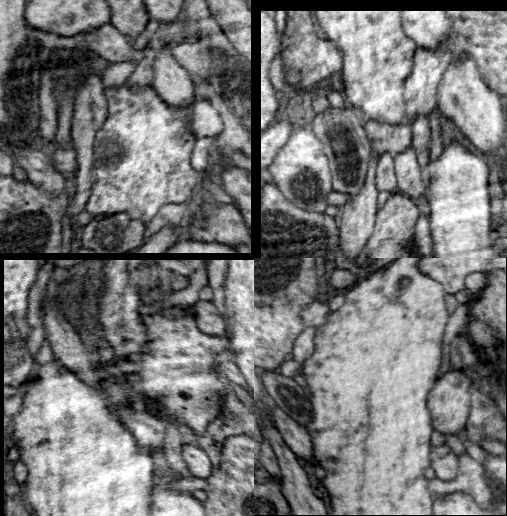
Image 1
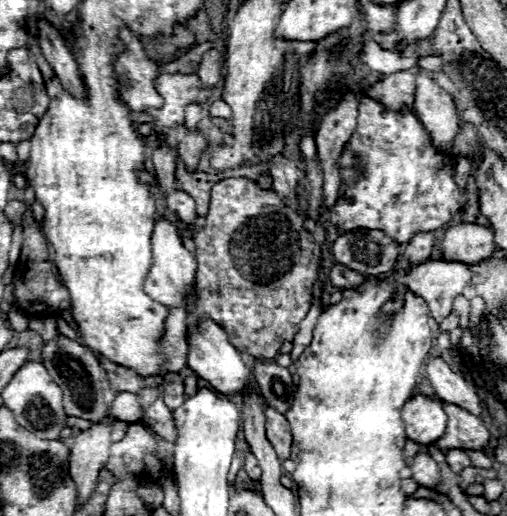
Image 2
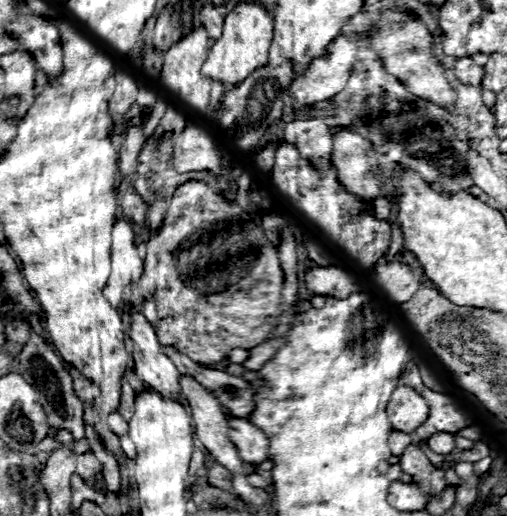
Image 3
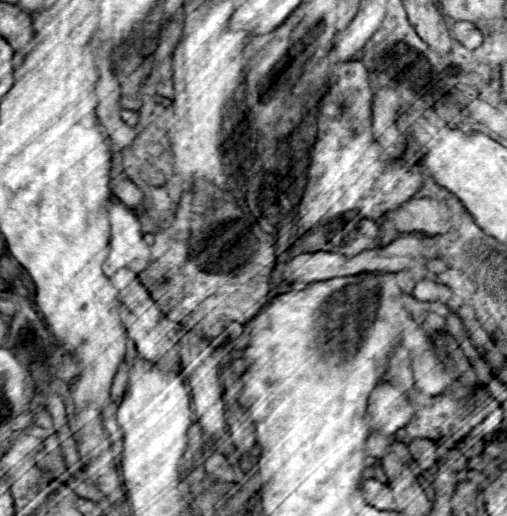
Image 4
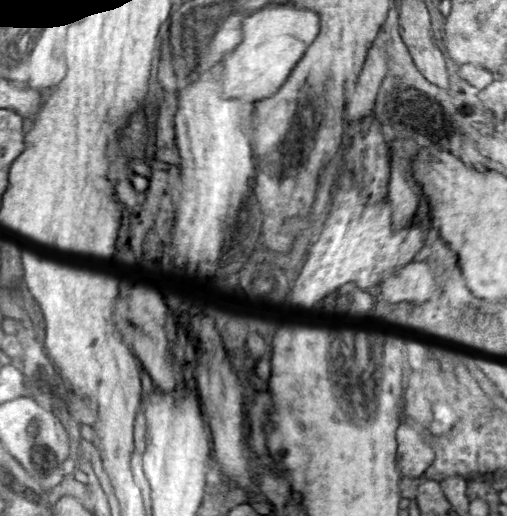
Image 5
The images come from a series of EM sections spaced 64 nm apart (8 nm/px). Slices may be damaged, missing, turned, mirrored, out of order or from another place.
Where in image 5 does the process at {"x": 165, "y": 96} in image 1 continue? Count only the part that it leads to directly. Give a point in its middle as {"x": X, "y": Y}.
{"x": 405, "y": 206}

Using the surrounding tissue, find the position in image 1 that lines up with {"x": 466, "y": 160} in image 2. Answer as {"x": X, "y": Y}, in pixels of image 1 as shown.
{"x": 201, "y": 140}

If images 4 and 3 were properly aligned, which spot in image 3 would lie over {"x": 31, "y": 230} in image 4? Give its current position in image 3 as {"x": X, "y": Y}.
{"x": 46, "y": 251}

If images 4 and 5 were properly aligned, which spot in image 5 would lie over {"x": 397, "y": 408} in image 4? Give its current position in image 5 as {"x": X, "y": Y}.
{"x": 424, "y": 444}

